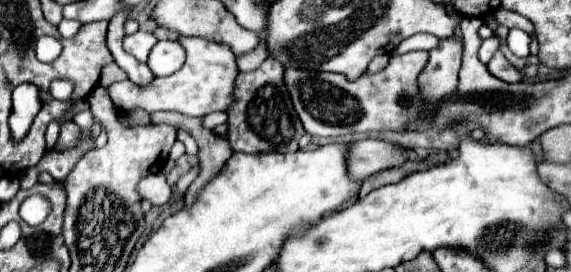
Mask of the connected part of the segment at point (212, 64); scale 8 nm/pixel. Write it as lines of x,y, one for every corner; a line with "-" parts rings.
178,37
178,43
186,51
186,63
176,73
168,77
158,77
148,87
136,87
128,79
112,83
108,87
112,101
120,111
140,107
148,113
178,111
190,117
204,117
212,111
226,111
230,107
230,103
234,101
234,79
238,75
232,49
204,37

